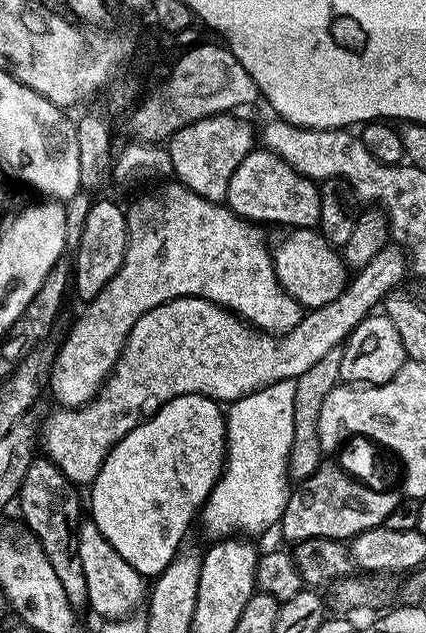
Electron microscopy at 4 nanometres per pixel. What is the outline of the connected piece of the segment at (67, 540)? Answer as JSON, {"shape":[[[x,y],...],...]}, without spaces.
{"shape":[[[36,460],[29,468],[29,476],[25,476],[22,488],[19,489],[17,506],[23,509],[23,518],[27,521],[24,522],[26,529],[35,535],[45,556],[49,556],[49,564],[53,564],[57,580],[61,580],[61,585],[65,587],[65,596],[69,596],[76,611],[83,612],[83,609],[86,611],[89,606],[89,591],[76,550],[78,532],[85,518],[85,498],[79,494],[82,494],[80,487],[70,482],[54,462]]]}

